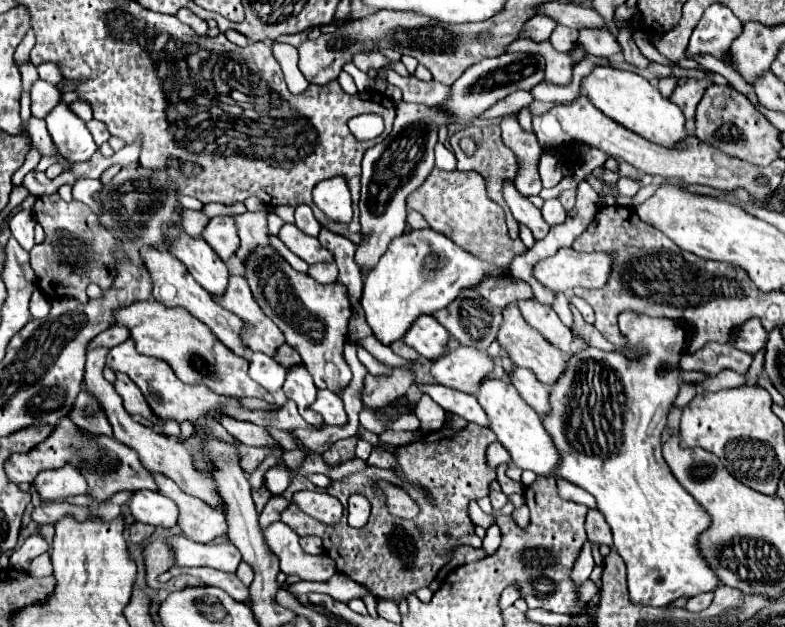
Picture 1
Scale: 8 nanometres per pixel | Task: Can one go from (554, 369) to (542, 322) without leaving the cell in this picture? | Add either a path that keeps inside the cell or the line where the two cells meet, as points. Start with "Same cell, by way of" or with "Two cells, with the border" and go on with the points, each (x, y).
Two cells, with the border (519, 308), (524, 321), (530, 327), (533, 327), (533, 330), (538, 331), (548, 343), (551, 343), (557, 350), (560, 350), (567, 358)

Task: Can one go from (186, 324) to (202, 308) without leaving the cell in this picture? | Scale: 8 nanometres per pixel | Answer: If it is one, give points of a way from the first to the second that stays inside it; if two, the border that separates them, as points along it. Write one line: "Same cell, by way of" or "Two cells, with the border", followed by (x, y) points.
Two cells, with the border (156, 299), (156, 301), (164, 303), (168, 307), (185, 307), (186, 311), (189, 311), (196, 319), (202, 321), (204, 325), (207, 325), (223, 344)

